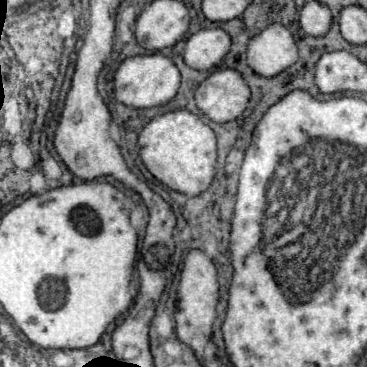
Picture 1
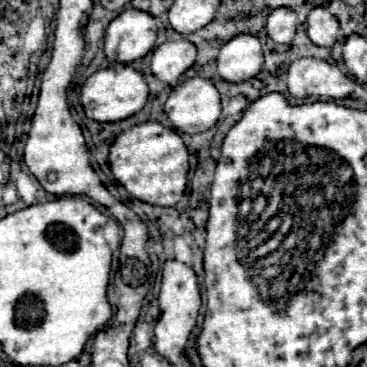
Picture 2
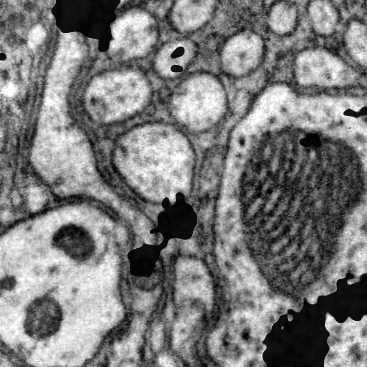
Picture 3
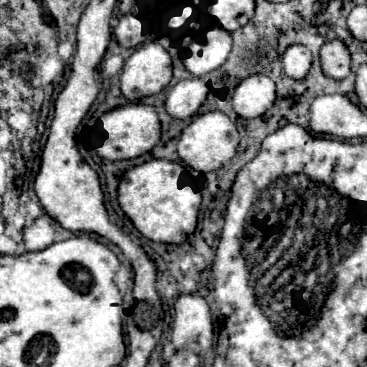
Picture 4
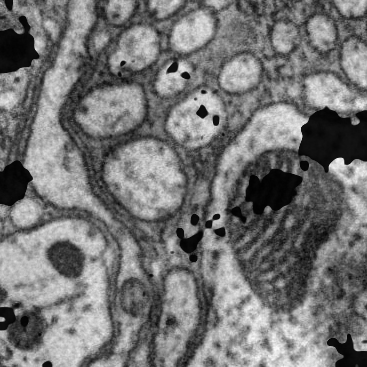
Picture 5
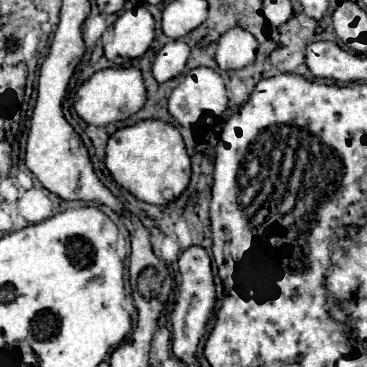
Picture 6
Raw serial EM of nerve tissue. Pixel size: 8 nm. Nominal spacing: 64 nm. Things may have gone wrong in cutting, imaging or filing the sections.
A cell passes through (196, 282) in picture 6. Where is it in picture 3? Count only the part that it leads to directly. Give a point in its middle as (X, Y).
(194, 292)

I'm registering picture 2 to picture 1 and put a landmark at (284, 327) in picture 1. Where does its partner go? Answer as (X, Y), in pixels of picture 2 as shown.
(265, 337)

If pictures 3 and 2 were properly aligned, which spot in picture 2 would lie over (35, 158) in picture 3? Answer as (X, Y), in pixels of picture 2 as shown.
(26, 152)

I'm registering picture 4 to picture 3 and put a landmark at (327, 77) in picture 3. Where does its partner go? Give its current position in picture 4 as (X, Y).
(340, 126)

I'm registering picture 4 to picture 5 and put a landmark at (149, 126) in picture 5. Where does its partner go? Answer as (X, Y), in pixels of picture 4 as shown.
(160, 147)

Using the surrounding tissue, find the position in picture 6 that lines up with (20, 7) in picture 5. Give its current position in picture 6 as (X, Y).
(14, 3)

